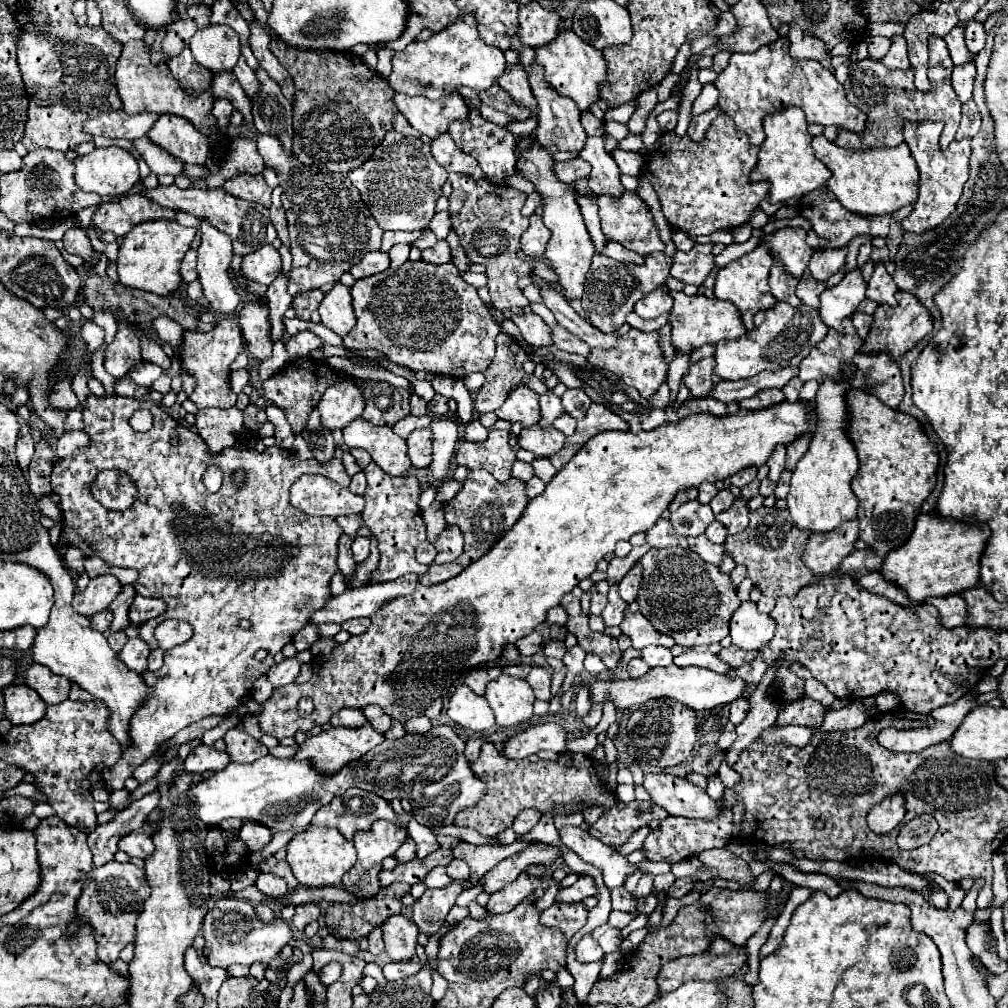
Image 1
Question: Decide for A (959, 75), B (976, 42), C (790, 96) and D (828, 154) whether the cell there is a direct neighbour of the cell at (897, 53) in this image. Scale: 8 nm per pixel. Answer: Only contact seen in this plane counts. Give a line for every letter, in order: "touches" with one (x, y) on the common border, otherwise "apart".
A: apart
B: apart
C: apart
D: apart

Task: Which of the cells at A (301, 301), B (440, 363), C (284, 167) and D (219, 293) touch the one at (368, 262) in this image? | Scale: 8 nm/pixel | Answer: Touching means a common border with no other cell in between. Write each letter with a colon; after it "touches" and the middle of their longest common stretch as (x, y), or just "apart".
A: apart
B: touches (373, 273)
C: touches (362, 256)
D: apart

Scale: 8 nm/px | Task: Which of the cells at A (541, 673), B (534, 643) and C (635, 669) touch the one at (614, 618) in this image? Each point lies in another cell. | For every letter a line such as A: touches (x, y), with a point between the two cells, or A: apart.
A: apart
B: apart
C: apart

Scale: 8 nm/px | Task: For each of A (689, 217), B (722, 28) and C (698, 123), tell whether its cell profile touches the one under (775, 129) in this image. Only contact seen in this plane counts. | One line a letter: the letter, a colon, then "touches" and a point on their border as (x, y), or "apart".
A: touches (759, 180)
B: apart
C: apart

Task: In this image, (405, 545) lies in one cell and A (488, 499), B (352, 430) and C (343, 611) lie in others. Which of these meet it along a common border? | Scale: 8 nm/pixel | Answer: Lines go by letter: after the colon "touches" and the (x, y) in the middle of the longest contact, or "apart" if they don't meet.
A: touches (419, 561)
B: touches (387, 472)
C: touches (395, 579)

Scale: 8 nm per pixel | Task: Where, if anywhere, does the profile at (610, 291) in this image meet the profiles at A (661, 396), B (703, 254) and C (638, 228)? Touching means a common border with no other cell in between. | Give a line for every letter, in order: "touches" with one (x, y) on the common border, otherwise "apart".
A: apart
B: touches (671, 265)
C: touches (653, 253)

